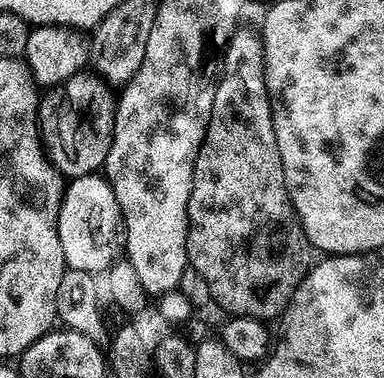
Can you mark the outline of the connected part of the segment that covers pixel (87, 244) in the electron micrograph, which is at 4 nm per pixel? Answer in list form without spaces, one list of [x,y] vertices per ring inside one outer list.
[[[95,172],[71,178],[65,184],[59,207],[58,235],[68,269],[93,275],[107,272],[119,256],[121,231],[120,208],[106,177]]]

